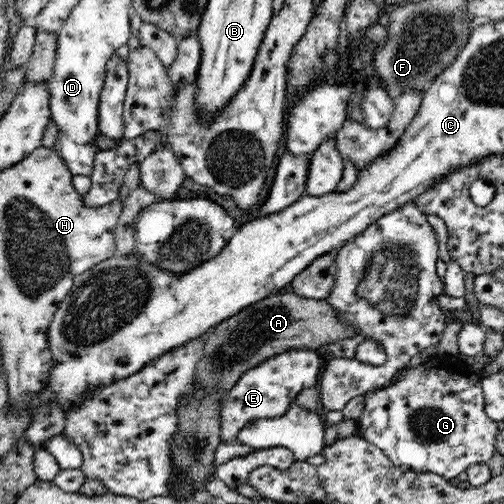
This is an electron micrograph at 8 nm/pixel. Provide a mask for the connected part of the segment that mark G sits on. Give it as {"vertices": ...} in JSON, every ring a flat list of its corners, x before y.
{"vertices":[[441,353,432,362,425,361,408,370,403,378,387,388,368,393,363,401,364,412,356,421,358,434,383,450,402,470,433,472,450,482,457,482,460,472,490,460,496,450,500,423,493,422,485,412,484,378,484,372,476,370,470,360,463,359,461,355,447,356]]}

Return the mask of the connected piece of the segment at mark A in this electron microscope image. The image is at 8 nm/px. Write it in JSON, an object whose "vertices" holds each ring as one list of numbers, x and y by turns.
{"vertices":[[289,289,266,296,244,310,220,322,204,335,204,356,196,366,194,390,185,401,178,401,178,428,169,440,174,478,174,500,193,498,195,491,205,489,206,478,215,475,214,454,221,442,221,411,226,394,246,371,264,360,291,349,317,350,328,343,356,335,355,328,337,318,337,312,325,299,298,296]]}

